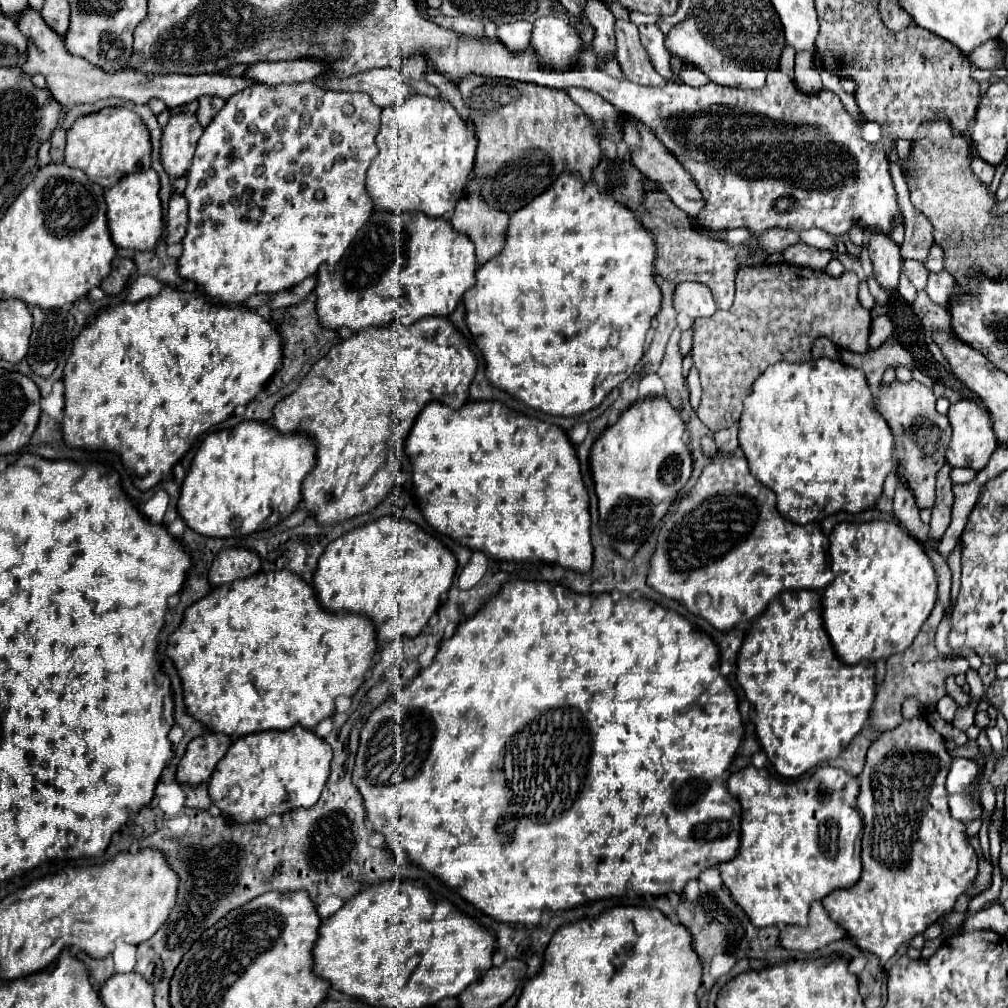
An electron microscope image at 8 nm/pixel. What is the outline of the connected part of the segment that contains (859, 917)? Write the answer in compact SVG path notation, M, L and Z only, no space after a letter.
M914 717L914 719L904 719L896 729L890 729L886 733L882 733L868 749L868 755L866 755L866 765L864 765L864 771L860 773L860 795L858 795L858 809L862 813L862 819L864 819L864 837L862 837L862 877L858 879L858 883L854 883L852 887L848 889L840 889L840 891L832 891L830 895L826 895L822 899L822 905L826 907L826 911L830 913L832 921L836 921L842 929L846 929L846 933L856 941L858 947L862 947L862 951L868 951L868 953L874 953L880 957L880 963L884 965L896 951L902 943L910 941L912 937L924 933L924 929L928 925L932 925L942 913L948 913L954 909L954 903L956 899L964 893L964 889L974 881L976 873L978 873L978 855L974 851L974 847L968 843L966 839L966 825L952 819L950 815L950 809L948 809L948 803L946 803L946 775L950 771L950 763L952 763L952 755L948 753L946 749L946 741L940 733L934 731L934 727L926 721L926 717Z

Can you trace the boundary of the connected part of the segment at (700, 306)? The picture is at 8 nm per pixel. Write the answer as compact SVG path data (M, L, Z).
M678 283L674 291L674 307L678 313L686 313L692 319L716 313L712 291L700 283Z

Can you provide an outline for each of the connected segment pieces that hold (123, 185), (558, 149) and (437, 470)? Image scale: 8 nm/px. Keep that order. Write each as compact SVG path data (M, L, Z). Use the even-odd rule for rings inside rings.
M154 169L126 175L114 187L106 189L104 199L108 205L108 229L116 247L134 251L152 251L156 247L162 237L162 203L158 191L160 183Z
M510 81L506 87L494 87L494 95L470 99L468 109L480 141L476 149L474 179L484 179L480 195L500 211L518 211L546 191L564 171L590 181L594 167L598 167L602 159L600 143L590 119L564 89Z
M468 401L464 403L458 411L450 411L444 403L428 403L422 409L422 415L418 415L408 439L406 439L406 453L414 465L414 487L416 495L420 499L420 509L426 517L426 521L440 533L454 537L460 545L466 545L470 549L482 551L488 557L502 559L502 561L544 561L544 563L554 563L564 569L574 569L574 571L588 571L592 567L592 543L590 543L590 511L588 511L588 489L582 481L582 471L580 471L580 461L576 455L576 447L570 443L566 431L558 425L540 421L536 417L520 415L512 409L508 409L502 401Z

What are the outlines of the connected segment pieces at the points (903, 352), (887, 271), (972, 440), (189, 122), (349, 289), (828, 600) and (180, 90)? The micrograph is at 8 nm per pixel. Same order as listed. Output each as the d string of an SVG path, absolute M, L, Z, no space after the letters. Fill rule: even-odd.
M886 339L878 349L870 349L866 353L850 353L842 351L840 361L846 365L852 365L856 369L862 369L868 385L872 387L872 393L878 393L880 387L880 377L886 369L898 369L898 367L908 367L916 369L916 357L910 349L904 345L896 343L894 339Z
M868 231L866 247L870 253L870 261L874 265L874 275L876 275L878 283L884 289L894 291L898 287L900 267L902 267L900 247L892 241L890 235L880 233L880 231Z
M962 399L956 405L950 405L948 411L948 419L952 425L952 441L950 447L946 449L946 459L952 467L972 467L976 471L984 469L992 451L996 449L996 435L992 431L992 415L988 413L988 409L976 401L968 401Z
M194 113L172 115L162 135L162 165L172 177L182 177L188 173L192 155L196 151L198 139L202 137L204 127L198 123Z
M376 211L358 231L340 263L332 271L326 265L318 269L318 285L314 289L318 297L316 311L320 315L320 323L326 323L330 329L350 327L352 331L358 331L366 327L380 327L390 321L398 321L404 327L410 327L414 321L428 315L448 317L462 301L462 295L476 283L474 275L474 243L468 239L468 235L458 235L458 231L450 227L448 219L428 217L420 211Z
M840 523L830 535L830 563L836 579L822 595L822 617L838 657L854 665L904 653L938 597L938 579L922 545L896 523Z
M32 7L22 11L16 19L18 29L28 37L28 63L22 67L28 75L42 73L46 77L48 89L54 95L58 103L62 103L66 109L80 105L80 103L94 103L98 99L108 99L108 97L120 97L120 99L130 99L138 105L148 103L150 99L162 99L168 109L174 109L178 105L184 105L188 101L194 101L202 95L216 95L222 99L228 99L230 95L254 85L250 79L242 77L232 77L232 75L222 75L222 73L210 73L199 75L144 75L132 69L122 69L116 73L102 71L100 67L94 67L90 61L70 55L66 51L64 39L58 37L42 19L40 13L36 13Z

